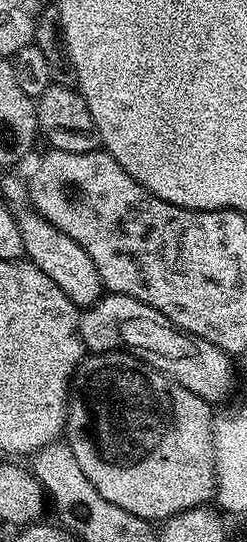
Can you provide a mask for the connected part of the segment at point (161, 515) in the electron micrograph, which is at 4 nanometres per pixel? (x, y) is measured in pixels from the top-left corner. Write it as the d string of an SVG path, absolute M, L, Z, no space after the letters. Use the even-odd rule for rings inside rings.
M96 353L87 356L74 375L66 403L64 437L76 463L80 463L80 471L88 475L92 487L96 487L108 503L116 503L116 507L124 507L124 511L145 521L161 523L180 511L205 505L215 496L216 417L210 414L210 409L211 402L192 395L188 387L165 377L131 353Z

